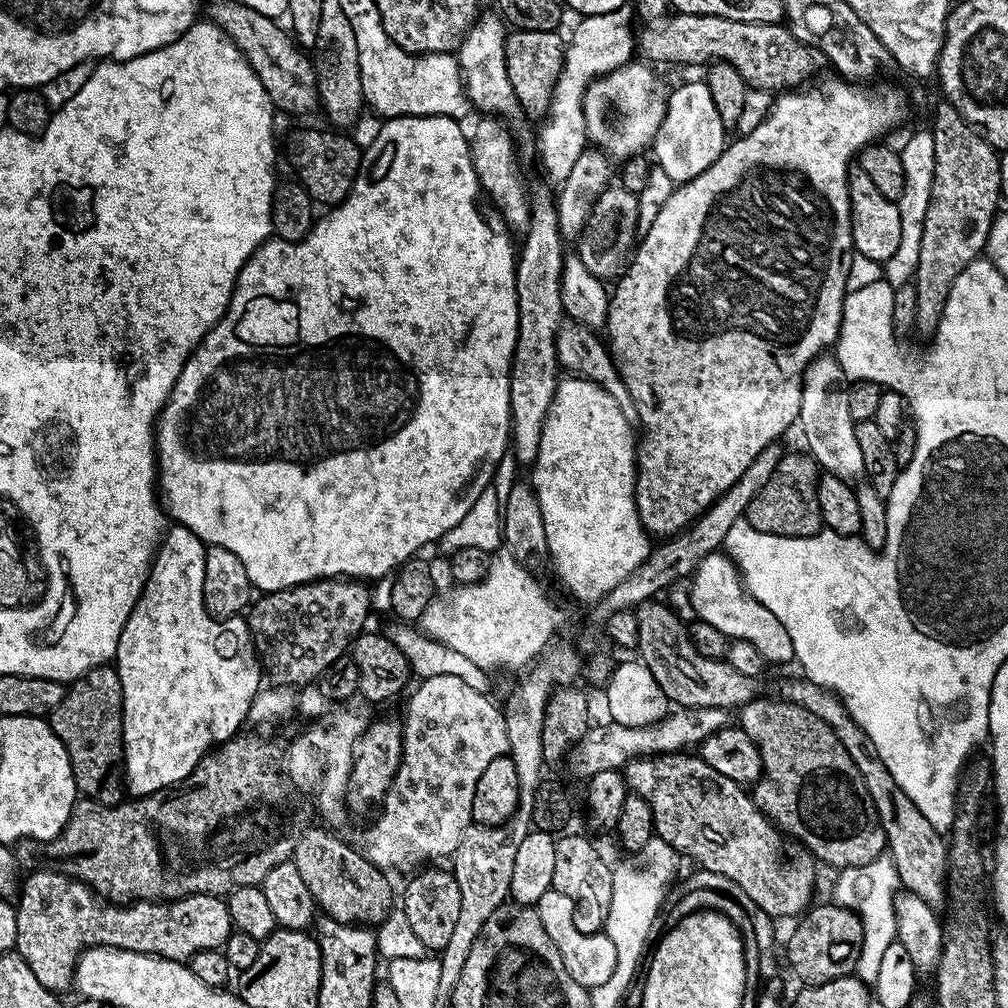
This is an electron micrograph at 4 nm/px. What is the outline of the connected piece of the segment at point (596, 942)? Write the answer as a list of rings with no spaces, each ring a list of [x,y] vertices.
[[[549,891],[535,904],[538,918],[542,918],[542,926],[546,926],[546,934],[550,934],[550,942],[558,946],[558,954],[562,954],[562,962],[566,962],[566,970],[570,970],[570,978],[586,989],[602,986],[614,974],[614,962],[618,962],[618,953],[614,950],[614,942],[610,942],[608,933],[601,930],[594,934],[582,934],[578,926],[574,926],[574,906],[566,894]]]

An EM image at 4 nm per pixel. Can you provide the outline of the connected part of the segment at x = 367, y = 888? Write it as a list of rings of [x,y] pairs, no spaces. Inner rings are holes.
[[[305,827],[300,833],[295,850],[292,851],[291,861],[298,866],[298,874],[310,890],[310,894],[316,899],[317,909],[343,924],[358,924],[361,926],[378,926],[392,911],[392,884],[387,880],[385,869],[374,866],[364,856],[364,853],[352,848],[344,840],[339,840],[327,827],[312,828]]]

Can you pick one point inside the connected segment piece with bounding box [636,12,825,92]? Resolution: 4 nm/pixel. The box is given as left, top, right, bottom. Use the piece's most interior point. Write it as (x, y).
(768, 57)

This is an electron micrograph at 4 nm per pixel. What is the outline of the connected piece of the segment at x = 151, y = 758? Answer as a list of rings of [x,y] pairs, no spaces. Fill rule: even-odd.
[[[172,526],[165,531],[157,547],[156,555],[152,557],[152,566],[148,570],[148,580],[144,584],[144,589],[140,591],[140,597],[130,614],[130,618],[126,618],[126,626],[122,630],[122,638],[118,642],[118,650],[114,657],[114,667],[122,682],[122,698],[124,699],[122,775],[127,791],[136,798],[150,796],[153,792],[163,792],[164,789],[179,784],[180,781],[190,775],[198,766],[198,762],[213,746],[232,739],[243,729],[240,727],[245,727],[250,706],[257,694],[262,691],[262,683],[260,684],[260,680],[262,681],[260,657],[256,654],[256,647],[248,629],[247,619],[243,615],[238,615],[231,616],[229,620],[217,620],[206,610],[204,591],[202,590],[204,567],[206,566],[205,551],[206,545],[204,541],[199,540],[188,528]]]

